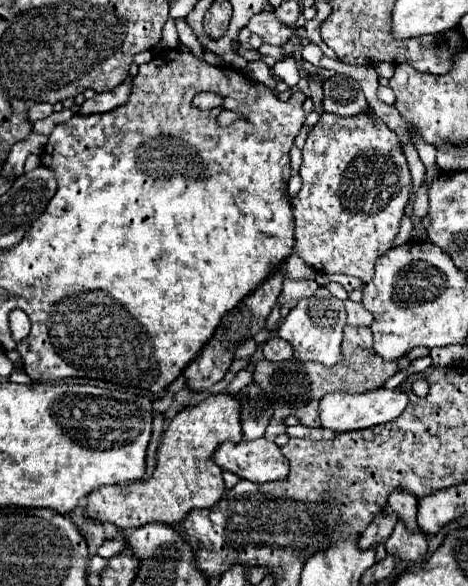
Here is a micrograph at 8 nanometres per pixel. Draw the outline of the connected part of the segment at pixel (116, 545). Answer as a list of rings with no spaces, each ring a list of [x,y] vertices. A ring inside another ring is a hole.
[[[119,533],[119,535],[115,535],[115,537],[111,537],[111,539],[107,539],[101,547],[99,547],[99,555],[101,557],[115,557],[115,555],[121,555],[121,551],[125,551],[125,535],[123,533]]]

